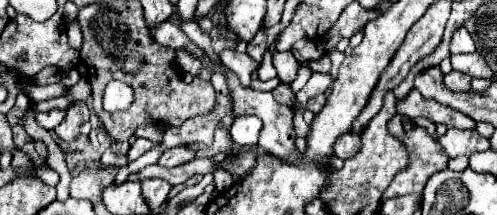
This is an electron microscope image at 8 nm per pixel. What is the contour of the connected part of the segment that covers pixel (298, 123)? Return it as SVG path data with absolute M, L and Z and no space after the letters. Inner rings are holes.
M297 107L293 117L293 126L296 129L297 137L306 137L308 131L310 131L310 126L306 124L304 119L301 116L301 107Z

